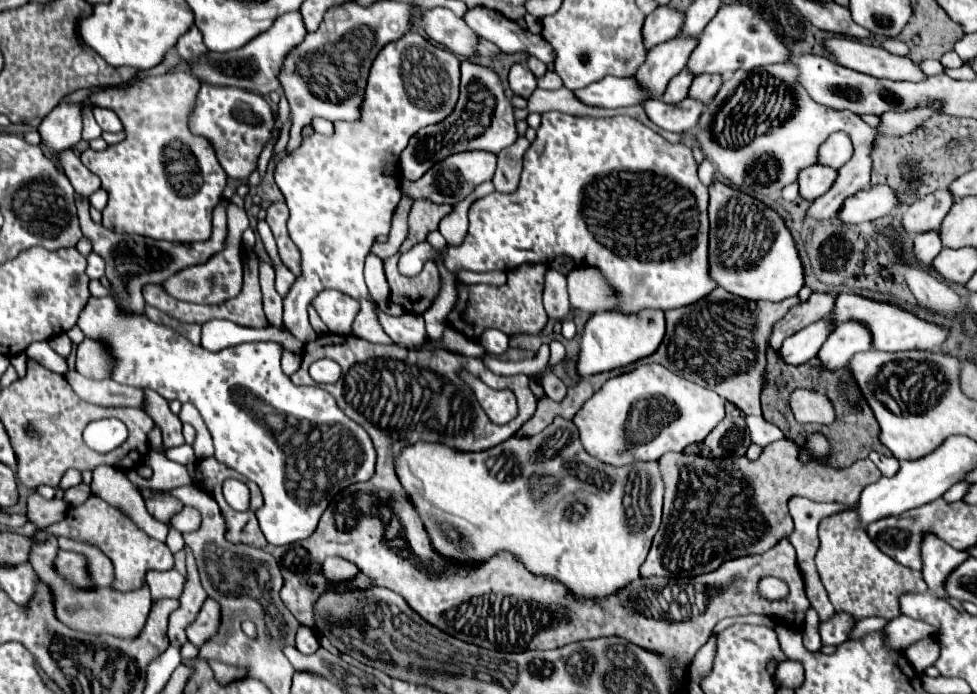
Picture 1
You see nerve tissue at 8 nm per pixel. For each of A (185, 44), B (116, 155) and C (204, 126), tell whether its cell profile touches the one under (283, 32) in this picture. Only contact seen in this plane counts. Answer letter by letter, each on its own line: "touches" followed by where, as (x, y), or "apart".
A: touches (196, 61)
B: touches (191, 73)
C: touches (232, 86)

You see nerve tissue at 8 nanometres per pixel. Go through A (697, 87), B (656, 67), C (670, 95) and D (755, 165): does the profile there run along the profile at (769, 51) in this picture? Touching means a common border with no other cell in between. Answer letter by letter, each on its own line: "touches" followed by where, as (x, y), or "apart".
A: touches (711, 73)
B: touches (692, 50)
C: touches (690, 71)
D: touches (756, 67)

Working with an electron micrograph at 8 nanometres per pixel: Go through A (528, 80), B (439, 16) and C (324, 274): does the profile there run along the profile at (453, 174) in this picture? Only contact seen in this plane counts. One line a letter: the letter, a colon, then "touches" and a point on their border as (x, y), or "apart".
A: apart
B: apart
C: touches (401, 185)

